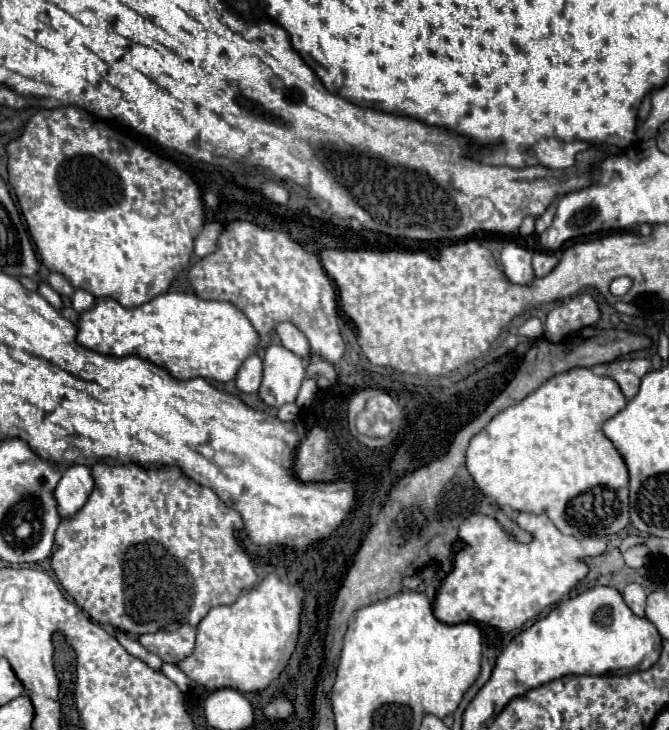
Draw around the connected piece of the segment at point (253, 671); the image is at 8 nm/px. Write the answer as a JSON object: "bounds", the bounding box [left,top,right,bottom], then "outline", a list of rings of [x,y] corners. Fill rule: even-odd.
{"bounds":[176,574,304,692],"outline":[[[276,574],[262,580],[260,586],[242,594],[230,606],[212,608],[196,626],[194,652],[176,666],[208,692],[234,688],[238,692],[264,690],[280,676],[290,660],[300,628],[300,606],[304,590],[282,582]]]}

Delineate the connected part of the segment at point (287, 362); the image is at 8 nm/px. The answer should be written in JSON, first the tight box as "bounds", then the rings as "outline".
{"bounds":[258,344,304,408],"outline":[[[270,344],[264,354],[264,380],[258,390],[260,398],[276,408],[294,402],[304,380],[304,370],[304,358],[280,344]]]}

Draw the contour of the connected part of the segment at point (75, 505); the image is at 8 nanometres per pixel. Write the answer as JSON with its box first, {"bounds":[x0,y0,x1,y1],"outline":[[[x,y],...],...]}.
{"bounds":[54,466,94,518],"outline":[[[86,466],[66,468],[54,490],[60,518],[74,518],[82,510],[92,488],[94,488],[94,480],[90,468]]]}

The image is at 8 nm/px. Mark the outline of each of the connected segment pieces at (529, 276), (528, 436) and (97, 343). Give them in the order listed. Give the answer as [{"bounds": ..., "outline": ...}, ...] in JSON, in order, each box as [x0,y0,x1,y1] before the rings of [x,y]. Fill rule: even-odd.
[{"bounds":[500,242,534,286],"outline":[[[508,242],[500,254],[500,262],[504,266],[504,274],[508,276],[510,282],[518,286],[530,286],[534,280],[534,270],[532,270],[532,252]]]},{"bounds":[466,368,630,538],"outline":[[[574,368],[574,370],[566,372],[566,374],[558,374],[558,376],[550,378],[546,384],[542,384],[536,392],[526,396],[522,402],[502,410],[496,418],[492,418],[492,422],[480,434],[476,434],[470,440],[470,446],[468,446],[468,452],[466,452],[466,468],[468,468],[470,476],[474,478],[476,486],[486,496],[490,496],[498,506],[510,506],[512,510],[518,510],[518,512],[546,514],[562,534],[570,534],[570,536],[576,536],[576,538],[586,538],[586,536],[604,538],[604,536],[612,536],[612,534],[620,532],[622,528],[626,528],[626,524],[630,522],[630,518],[628,518],[628,470],[626,470],[624,460],[616,452],[614,444],[602,434],[602,424],[608,418],[612,418],[614,414],[618,414],[624,406],[626,406],[626,398],[620,392],[620,386],[612,378],[608,378],[608,376],[596,376],[588,368]]]},{"bounds":[76,292,258,382],"outline":[[[166,292],[136,308],[124,308],[112,298],[96,298],[90,310],[80,312],[76,342],[108,356],[144,358],[164,366],[178,380],[200,376],[228,382],[242,362],[256,352],[258,332],[230,302],[202,300],[188,292]]]}]

